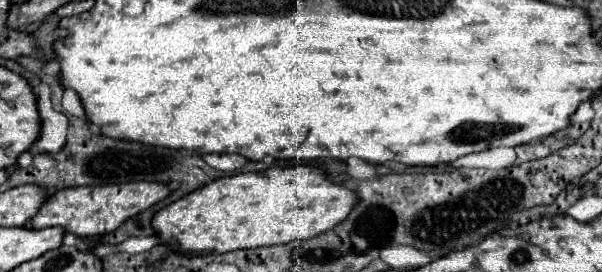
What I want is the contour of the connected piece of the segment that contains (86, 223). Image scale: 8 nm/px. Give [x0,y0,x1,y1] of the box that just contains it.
[26,182,168,236]

